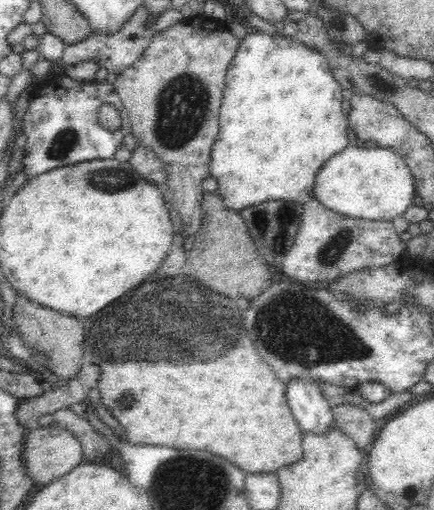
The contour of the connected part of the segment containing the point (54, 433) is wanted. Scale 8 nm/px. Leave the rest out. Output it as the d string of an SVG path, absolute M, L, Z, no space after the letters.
M57 424L42 428L28 428L23 436L21 462L25 475L29 476L34 484L48 484L57 476L70 472L78 463L84 460L82 446L79 440L72 436L72 433Z

